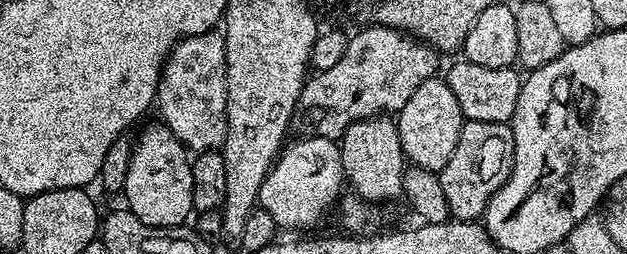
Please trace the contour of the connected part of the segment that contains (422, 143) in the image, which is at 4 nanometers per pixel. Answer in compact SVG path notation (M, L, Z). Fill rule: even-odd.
M438 76L424 80L424 84L412 92L408 104L404 104L404 108L396 114L403 155L413 165L441 172L444 164L452 160L452 152L456 152L463 121L462 109L456 96L452 96L450 85Z

